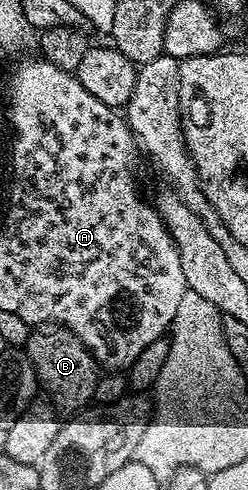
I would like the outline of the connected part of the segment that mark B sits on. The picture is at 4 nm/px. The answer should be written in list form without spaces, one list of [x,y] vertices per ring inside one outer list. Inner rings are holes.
[[[43,326],[32,332],[35,333],[28,338],[25,351],[35,371],[38,387],[42,391],[44,388],[51,395],[52,402],[64,408],[67,414],[82,409],[94,397],[95,384],[101,375],[91,352],[67,328]]]

